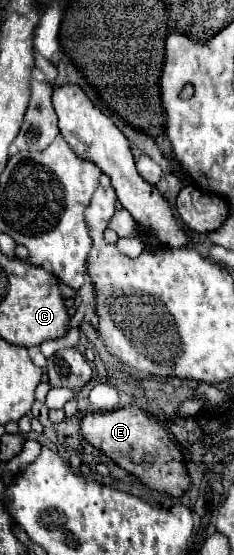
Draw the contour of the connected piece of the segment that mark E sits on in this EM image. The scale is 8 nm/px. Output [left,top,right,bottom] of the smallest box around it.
[80,406,190,498]

